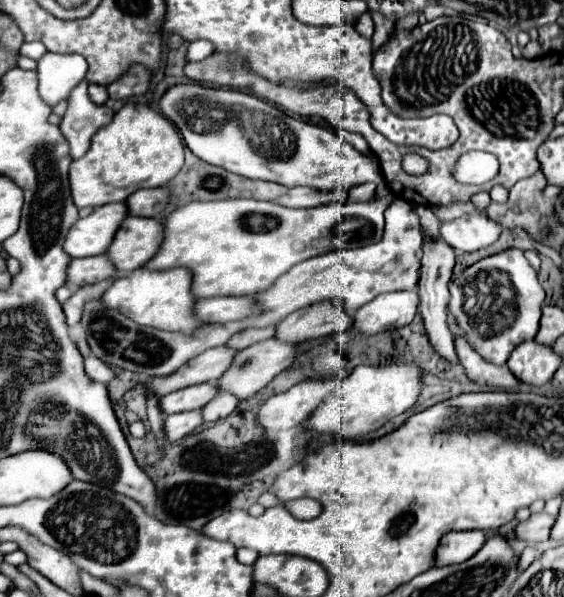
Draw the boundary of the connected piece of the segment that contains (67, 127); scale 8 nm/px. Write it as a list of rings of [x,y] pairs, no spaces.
[[[80,81],[68,99],[68,111],[60,123],[62,135],[70,143],[70,157],[80,159],[98,129],[108,125],[114,117],[114,111],[106,105],[96,105],[88,97],[88,81]]]

